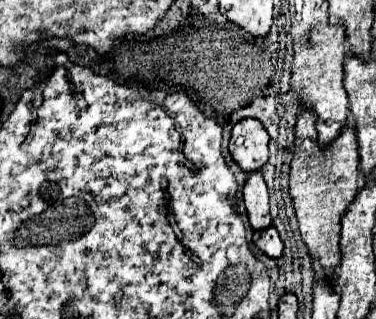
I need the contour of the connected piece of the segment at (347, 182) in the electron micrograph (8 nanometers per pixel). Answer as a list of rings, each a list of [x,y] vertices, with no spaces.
[[[301,108],[295,126],[295,152],[291,162],[289,192],[295,204],[295,216],[299,222],[301,238],[307,244],[309,254],[313,254],[319,260],[325,276],[333,276],[341,260],[341,218],[359,192],[359,154],[355,132],[349,126],[345,126],[335,142],[331,142],[327,148],[319,148],[315,116],[309,110]]]

